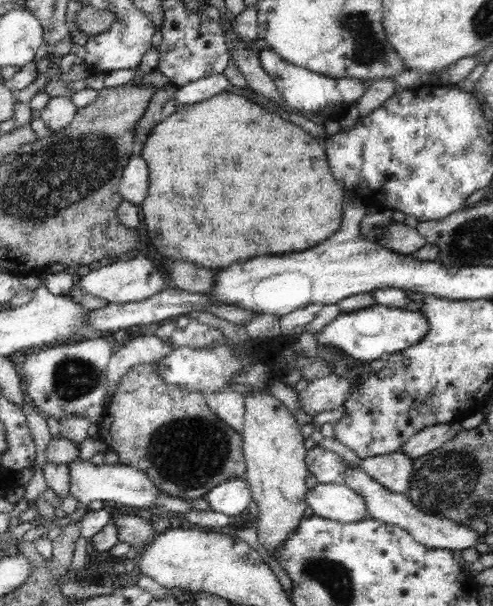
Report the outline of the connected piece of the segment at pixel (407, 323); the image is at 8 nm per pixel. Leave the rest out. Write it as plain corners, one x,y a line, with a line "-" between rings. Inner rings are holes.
372,304
367,308
339,313
337,318
324,326
317,334
315,342
328,353
337,356
351,356
355,362
371,362
383,355
390,355
412,347
424,338
429,330
428,320
419,311
405,311
403,308
389,308
-
339,350
339,352
333,352

